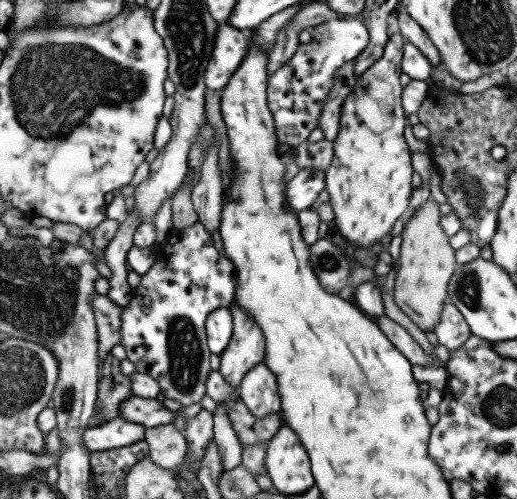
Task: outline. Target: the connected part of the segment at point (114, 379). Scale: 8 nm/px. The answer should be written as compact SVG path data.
M110 352L102 360L97 387L93 415L98 415L96 426L102 426L105 422L118 417L118 407L122 401L135 396L130 390L129 376L120 372L120 360L114 358Z

